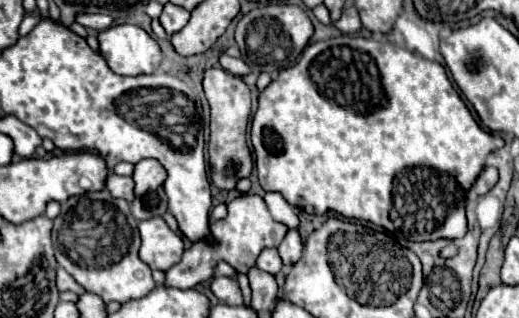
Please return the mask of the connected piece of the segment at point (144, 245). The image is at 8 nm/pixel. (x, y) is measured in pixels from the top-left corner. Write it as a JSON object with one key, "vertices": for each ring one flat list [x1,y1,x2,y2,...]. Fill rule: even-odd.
{"vertices":[[161,217,139,221,139,233,141,233,139,257,151,269,167,271,171,265,179,263,183,255,183,239,177,233,173,233]]}

